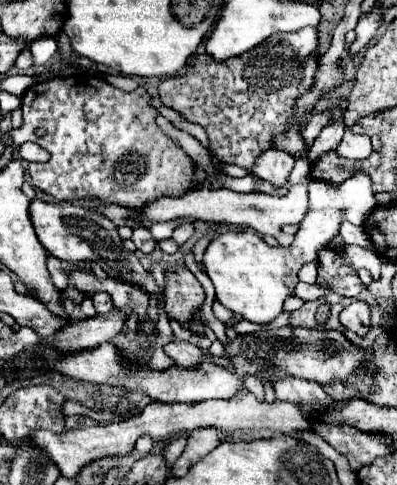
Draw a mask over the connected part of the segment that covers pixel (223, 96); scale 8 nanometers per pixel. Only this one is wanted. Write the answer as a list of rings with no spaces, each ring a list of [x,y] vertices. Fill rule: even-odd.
[[[310,26],[296,32],[272,34],[260,46],[254,46],[252,50],[228,58],[224,62],[214,62],[200,48],[188,58],[186,66],[176,76],[160,80],[158,94],[168,108],[180,112],[188,122],[200,124],[206,130],[212,154],[216,154],[226,164],[238,164],[250,170],[254,158],[270,148],[272,136],[286,132],[286,122],[290,122],[294,100],[302,98],[302,94],[306,94],[306,90],[310,90],[310,86],[314,84],[314,74],[318,70],[316,48],[318,48],[318,30]]]

